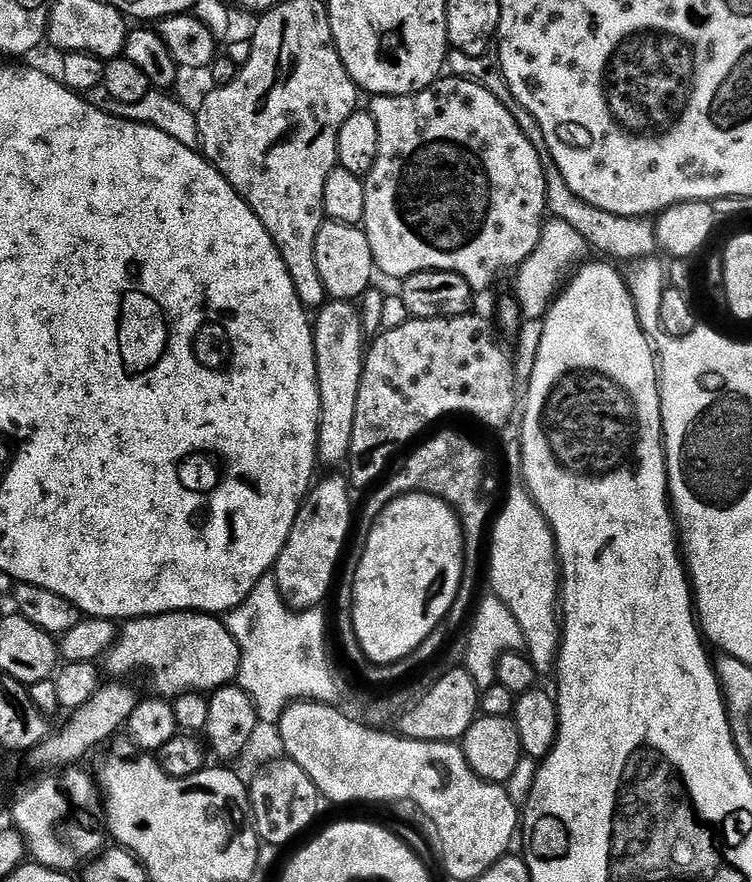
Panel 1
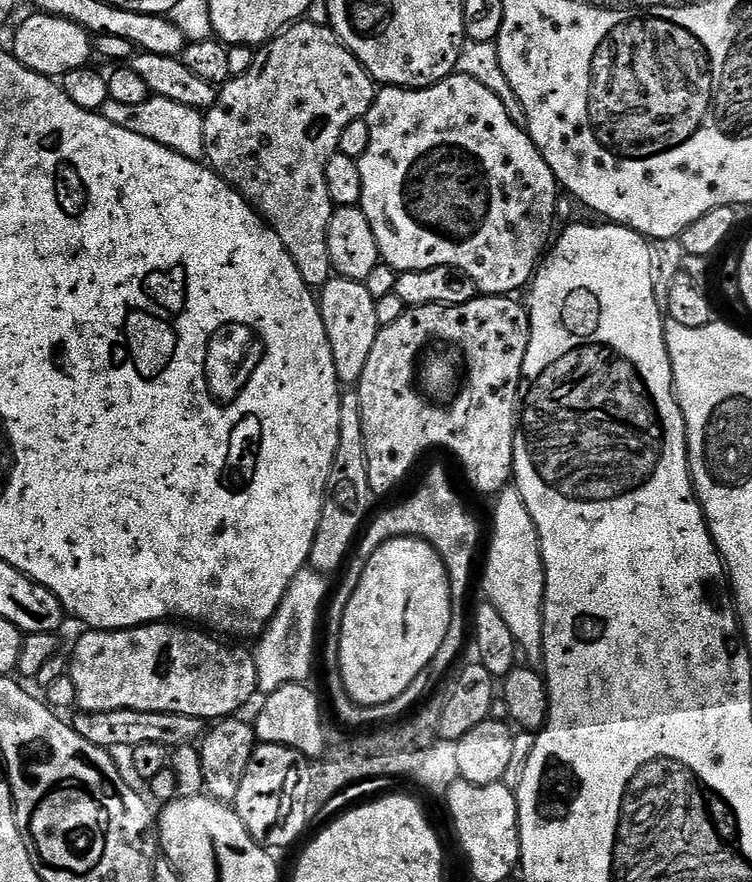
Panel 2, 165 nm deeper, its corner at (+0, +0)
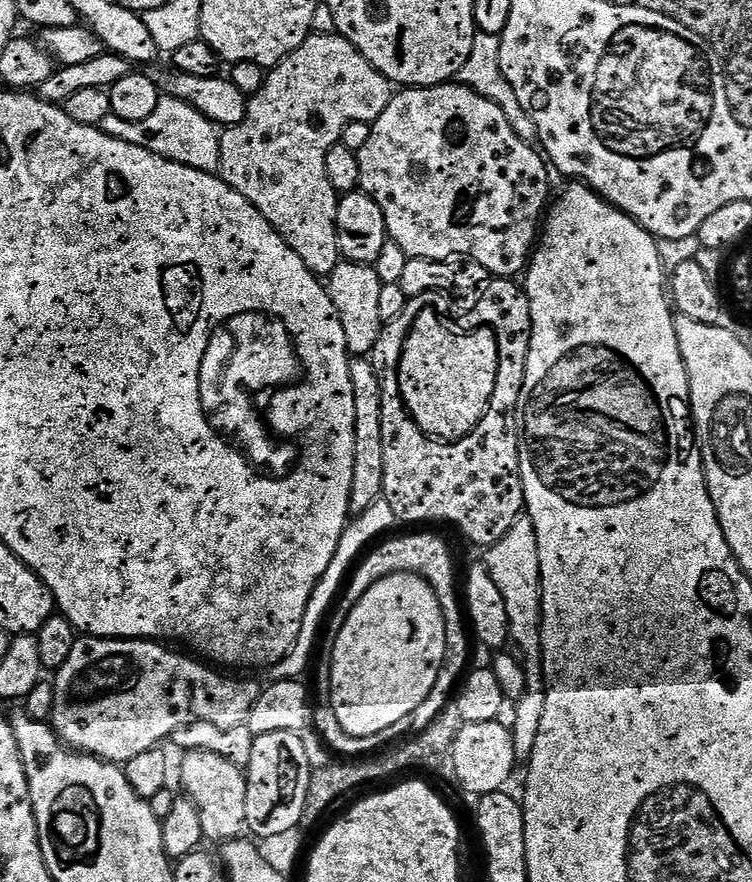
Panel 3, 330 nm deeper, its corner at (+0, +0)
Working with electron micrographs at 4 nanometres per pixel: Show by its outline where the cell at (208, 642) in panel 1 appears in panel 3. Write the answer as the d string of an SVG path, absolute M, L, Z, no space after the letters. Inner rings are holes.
M85 635L83 638L77 639L74 650L70 650L70 658L66 658L66 662L55 673L54 687L56 690L56 704L52 708L50 717L51 727L57 736L69 749L79 750L81 753L89 756L97 756L99 760L106 760L110 764L118 764L124 766L128 760L138 757L144 751L150 751L157 746L163 745L168 737L171 737L172 731L181 728L183 724L193 724L194 722L212 722L214 726L222 726L229 728L230 726L238 726L239 724L247 724L248 715L254 706L254 702L258 702L262 691L261 685L256 685L252 680L239 680L236 676L223 676L215 667L209 666L207 663L201 662L199 659L191 660L188 656L183 656L180 652L171 652L171 647L165 646L163 643L154 640L130 640L127 638L101 638L98 636Z

